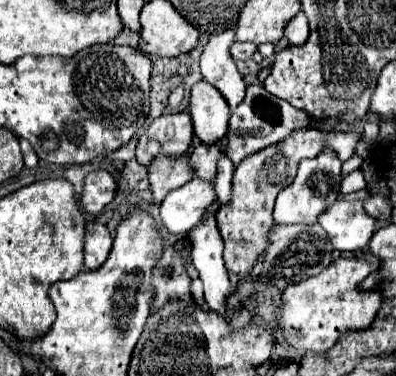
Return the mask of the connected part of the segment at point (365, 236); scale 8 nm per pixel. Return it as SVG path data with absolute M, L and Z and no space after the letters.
M335 201L321 217L319 225L329 233L339 251L359 251L369 245L375 233L375 219L365 213L361 201Z

